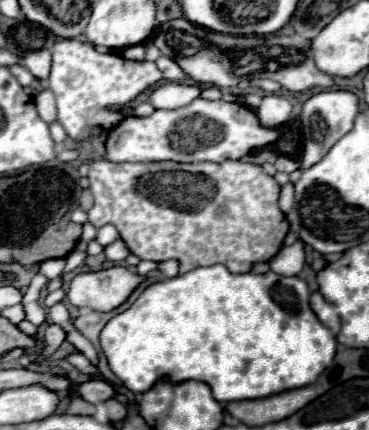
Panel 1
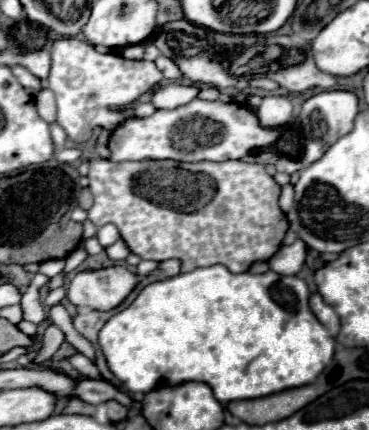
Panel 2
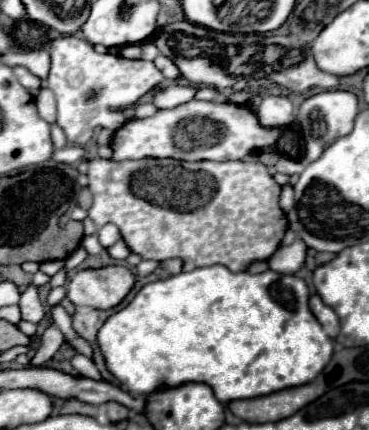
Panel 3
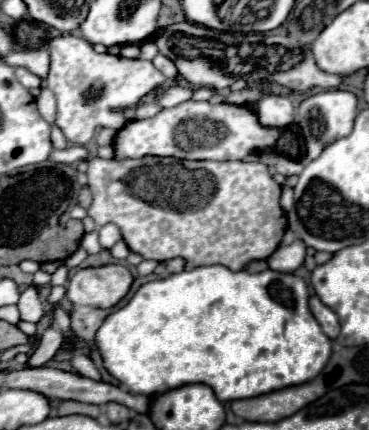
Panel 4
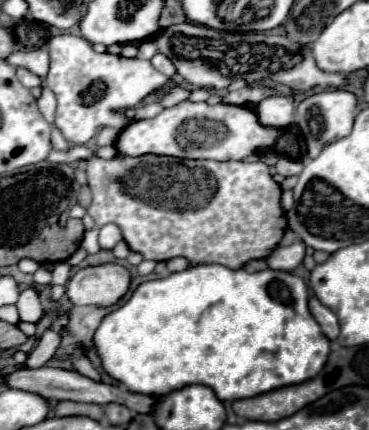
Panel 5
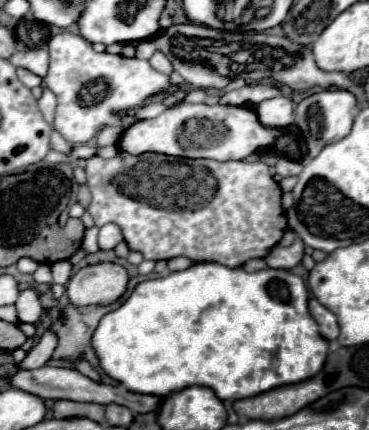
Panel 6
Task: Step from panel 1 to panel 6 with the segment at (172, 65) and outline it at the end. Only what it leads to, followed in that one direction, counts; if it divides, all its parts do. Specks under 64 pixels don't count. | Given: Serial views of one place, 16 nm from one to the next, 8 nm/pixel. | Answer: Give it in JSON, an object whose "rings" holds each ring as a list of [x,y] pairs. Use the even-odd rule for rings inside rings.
{"rings":[[[154,52],[152,56],[150,56],[150,60],[148,60],[150,64],[152,64],[152,68],[156,68],[158,72],[164,72],[164,74],[172,74],[172,64],[170,64],[170,60],[162,54],[162,52]]]}

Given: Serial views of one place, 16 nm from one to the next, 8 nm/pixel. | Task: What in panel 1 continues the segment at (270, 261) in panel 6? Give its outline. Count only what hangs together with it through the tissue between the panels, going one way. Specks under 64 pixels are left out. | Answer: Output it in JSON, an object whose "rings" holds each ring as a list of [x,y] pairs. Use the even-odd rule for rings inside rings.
{"rings":[[[296,242],[292,246],[282,246],[278,250],[278,254],[268,262],[270,270],[280,274],[280,276],[296,276],[302,268],[304,268],[304,248],[296,246]]]}

